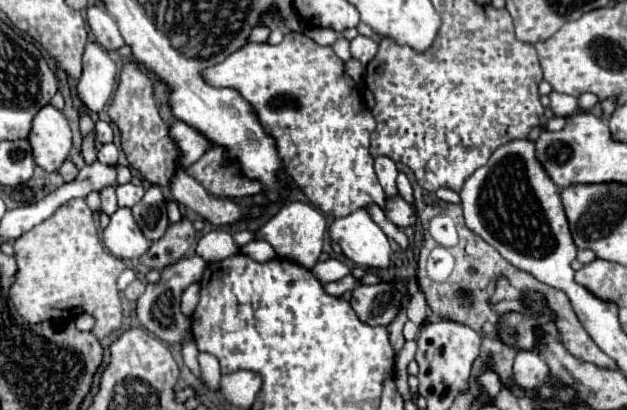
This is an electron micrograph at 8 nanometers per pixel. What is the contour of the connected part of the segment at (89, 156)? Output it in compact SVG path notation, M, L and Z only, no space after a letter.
M91 132L87 138L83 138L83 150L81 152L83 152L85 164L97 160L97 152L95 152L95 132Z

